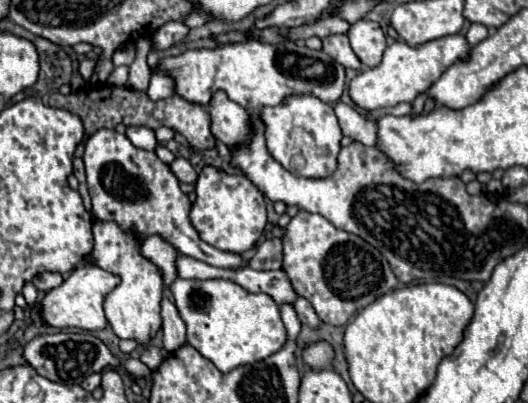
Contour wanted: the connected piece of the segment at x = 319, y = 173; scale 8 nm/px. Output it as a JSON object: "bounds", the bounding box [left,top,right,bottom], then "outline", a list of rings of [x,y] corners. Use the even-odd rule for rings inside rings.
{"bounds":[260,94,342,178],"outline":[[[304,94],[290,96],[274,108],[262,108],[260,116],[266,124],[268,150],[288,172],[302,178],[326,178],[338,168],[342,130],[332,106],[320,102],[316,96]]]}

